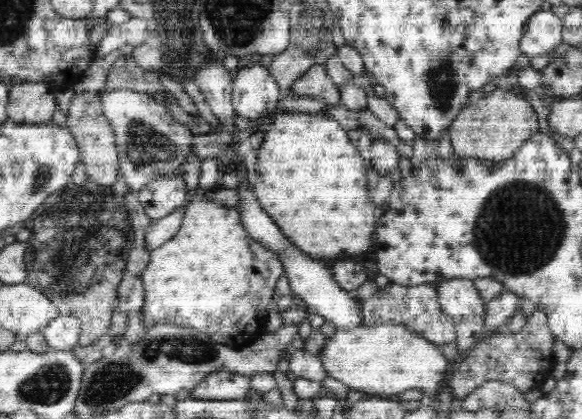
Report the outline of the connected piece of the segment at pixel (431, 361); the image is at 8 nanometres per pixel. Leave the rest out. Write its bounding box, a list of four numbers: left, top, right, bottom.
[318,323,454,400]

